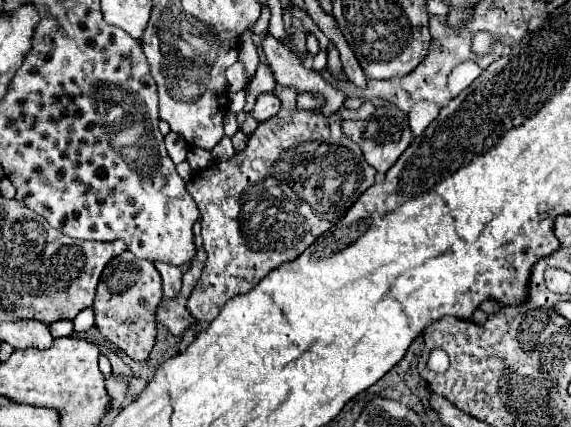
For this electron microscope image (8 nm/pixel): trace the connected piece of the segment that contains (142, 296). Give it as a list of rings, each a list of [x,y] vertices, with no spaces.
[[[125,251],[119,257],[113,257],[107,263],[107,269],[103,269],[103,277],[97,285],[97,295],[93,303],[95,325],[131,359],[145,361],[155,343],[155,309],[161,299],[161,277],[155,265]]]

